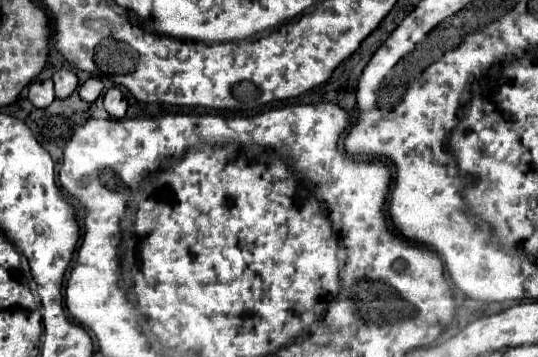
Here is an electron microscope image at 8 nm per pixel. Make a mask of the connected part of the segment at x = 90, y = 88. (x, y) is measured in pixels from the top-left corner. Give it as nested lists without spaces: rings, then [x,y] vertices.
[[[88,78],[82,86],[80,86],[80,98],[86,102],[94,102],[104,90],[104,84],[98,78]]]

